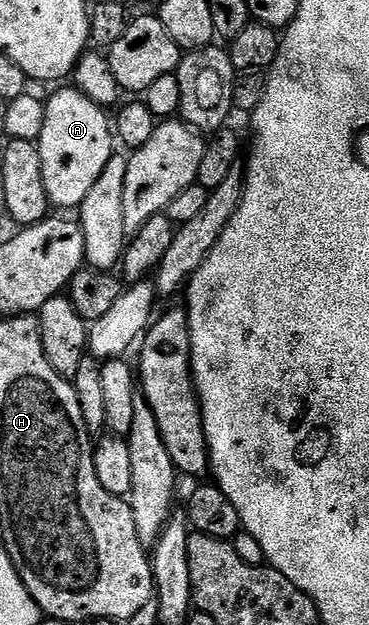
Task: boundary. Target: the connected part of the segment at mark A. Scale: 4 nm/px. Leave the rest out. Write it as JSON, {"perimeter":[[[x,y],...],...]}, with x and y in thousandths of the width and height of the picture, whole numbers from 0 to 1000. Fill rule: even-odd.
{"perimeter":[[[206,139],[165,141],[122,163],[117,214],[98,226],[117,253],[117,291],[127,291],[133,325],[146,334],[217,334],[247,298],[279,278],[279,266],[312,248],[312,211],[282,171],[236,157]]]}

